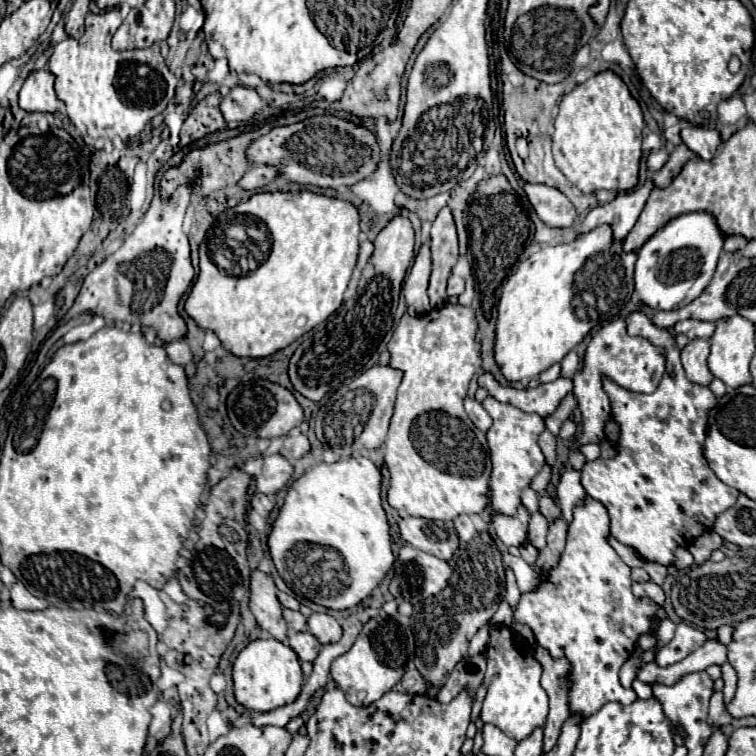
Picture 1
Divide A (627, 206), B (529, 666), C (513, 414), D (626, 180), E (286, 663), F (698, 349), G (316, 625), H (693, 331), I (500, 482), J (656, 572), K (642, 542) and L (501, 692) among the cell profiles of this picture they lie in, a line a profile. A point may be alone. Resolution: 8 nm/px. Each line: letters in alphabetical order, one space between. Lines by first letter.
A
B L
C I
D
E
F
G
H
J
K

